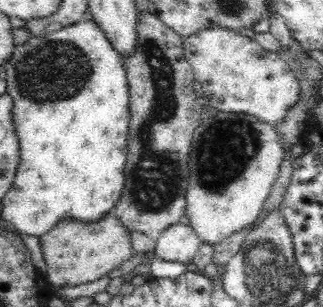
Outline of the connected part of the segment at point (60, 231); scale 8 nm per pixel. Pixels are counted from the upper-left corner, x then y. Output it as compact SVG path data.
M111 212L96 222L62 219L40 241L47 263L46 280L53 286L77 286L96 281L134 255L131 233Z

